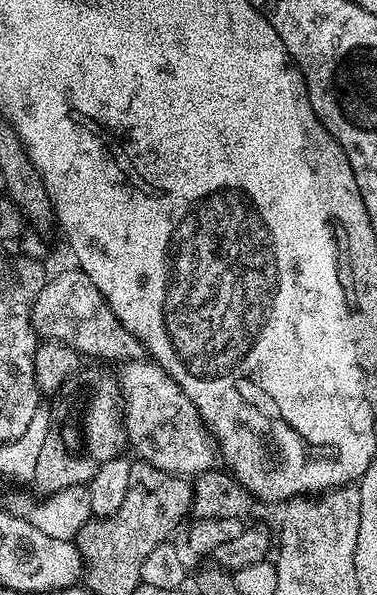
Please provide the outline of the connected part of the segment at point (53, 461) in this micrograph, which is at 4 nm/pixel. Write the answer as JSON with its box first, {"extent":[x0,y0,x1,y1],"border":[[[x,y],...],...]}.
{"extent":[32,367,128,495],"border":[[[86,367],[79,368],[77,373],[73,373],[66,382],[64,382],[56,396],[53,398],[54,409],[50,413],[50,426],[48,427],[48,435],[44,435],[44,443],[40,446],[40,456],[36,462],[36,475],[32,482],[33,488],[36,487],[39,489],[39,494],[49,495],[55,493],[56,491],[64,491],[64,487],[72,487],[73,485],[86,485],[89,481],[93,479],[96,475],[99,465],[108,463],[108,459],[119,456],[127,448],[128,442],[126,439],[126,422],[123,421],[122,415],[120,412],[120,390],[118,387],[117,376],[112,372],[109,373],[109,368],[98,367],[102,369],[86,369]]]}

